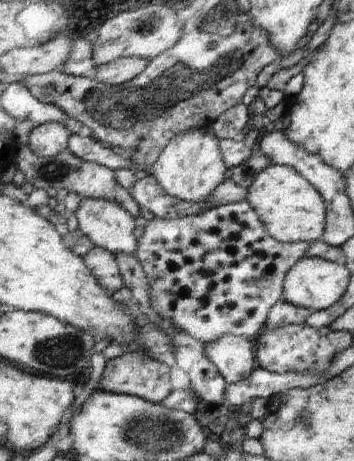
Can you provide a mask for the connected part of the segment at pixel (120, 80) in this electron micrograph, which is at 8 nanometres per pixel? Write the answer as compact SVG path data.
M121 57L107 65L100 66L96 76L88 75L88 77L109 83L109 85L123 85L137 79L139 75L147 71L151 62L149 58L145 57Z

